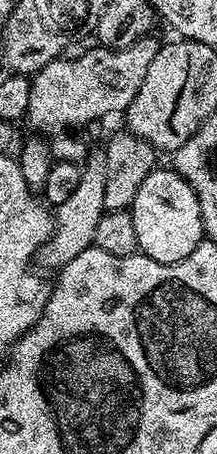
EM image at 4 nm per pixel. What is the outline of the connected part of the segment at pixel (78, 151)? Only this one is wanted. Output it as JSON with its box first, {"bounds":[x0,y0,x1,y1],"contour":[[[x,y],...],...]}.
{"bounds":[26,36,160,163],"contour":[[[148,36],[120,50],[96,45],[95,50],[87,50],[76,58],[60,56],[45,64],[30,79],[26,125],[31,125],[36,135],[49,140],[52,155],[58,161],[82,163],[89,146],[74,130],[82,131],[93,119],[108,116],[114,110],[126,111],[133,96],[137,96],[137,88],[141,88],[141,80],[145,80],[145,72],[149,72],[149,64],[157,56],[160,45],[160,39]]]}

